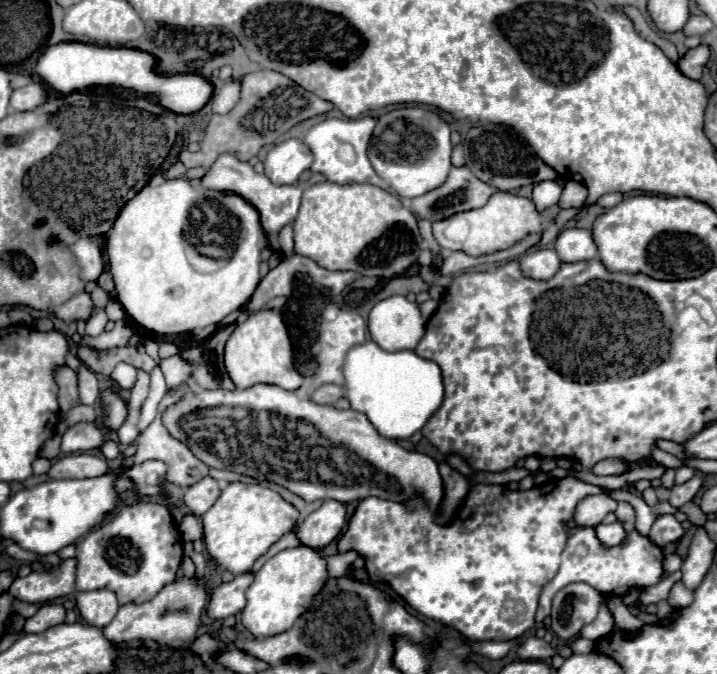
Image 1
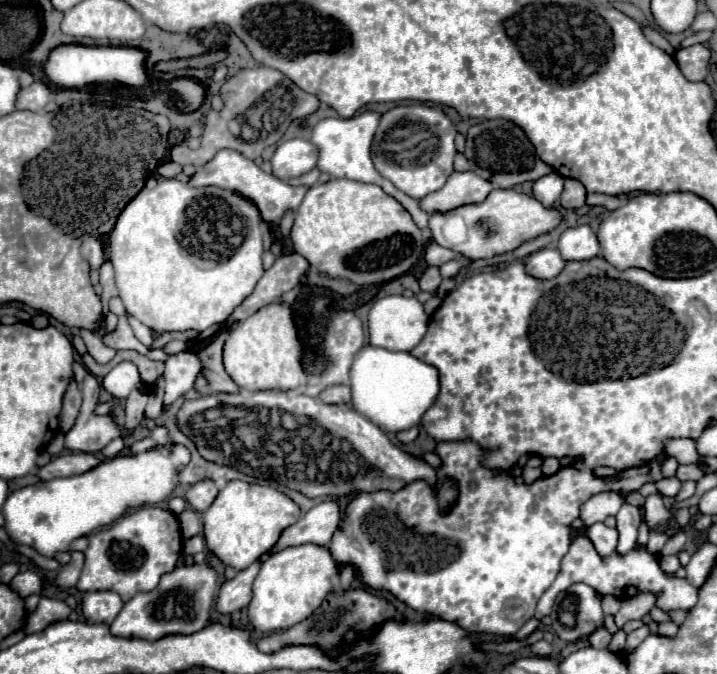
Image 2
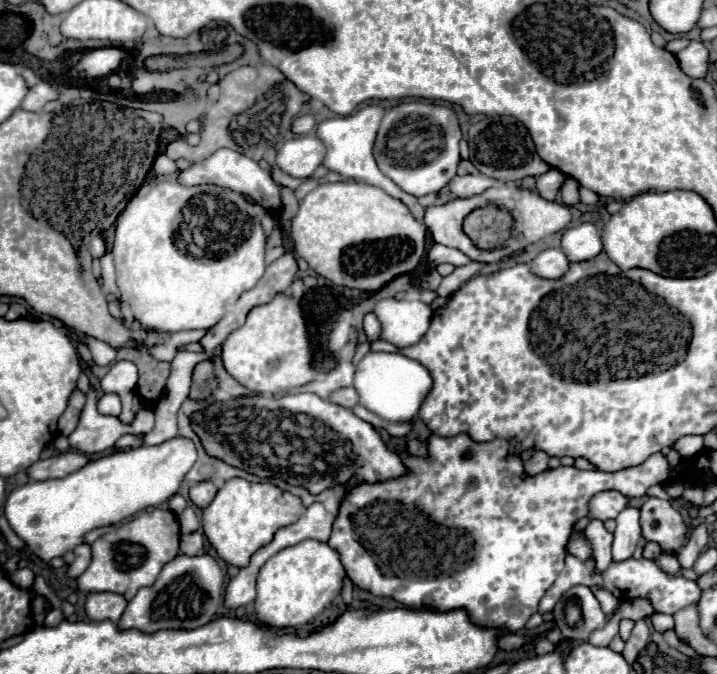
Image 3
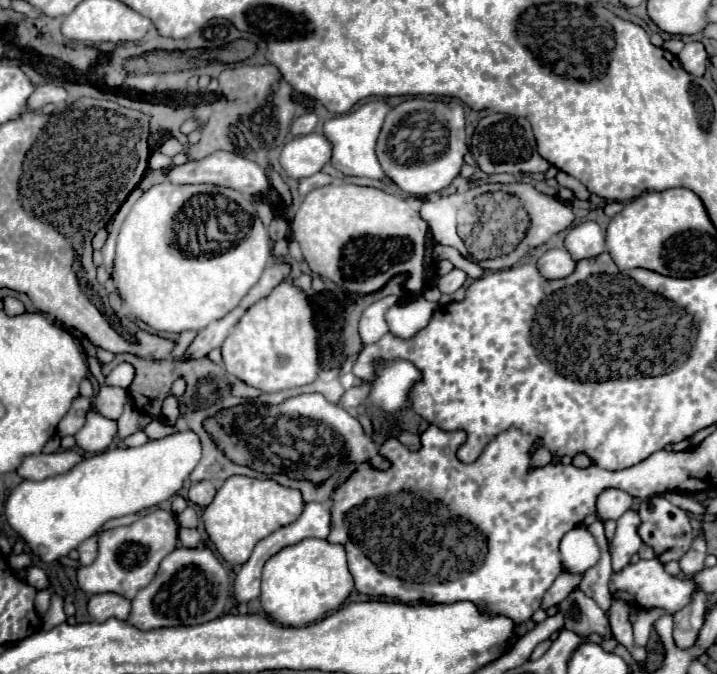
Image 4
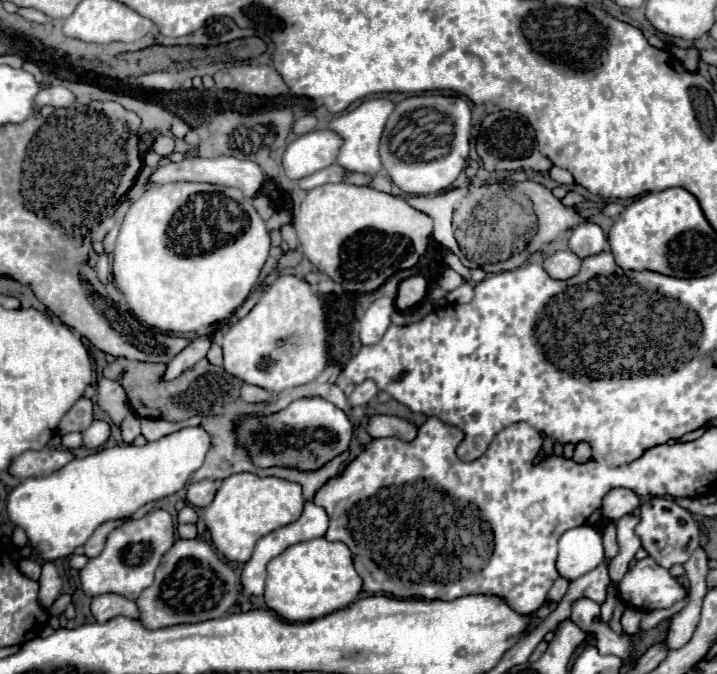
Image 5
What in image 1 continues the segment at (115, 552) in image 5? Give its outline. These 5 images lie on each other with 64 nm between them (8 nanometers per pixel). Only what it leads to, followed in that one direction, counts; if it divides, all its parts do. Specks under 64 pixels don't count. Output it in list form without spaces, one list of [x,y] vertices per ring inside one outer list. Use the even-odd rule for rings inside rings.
[[[136,500],[132,504],[122,502],[120,508],[106,518],[100,526],[92,528],[78,544],[76,544],[76,590],[98,590],[108,588],[116,594],[118,604],[144,604],[160,592],[160,588],[172,584],[176,580],[180,562],[182,562],[182,536],[172,520],[168,508],[164,504],[152,500]]]

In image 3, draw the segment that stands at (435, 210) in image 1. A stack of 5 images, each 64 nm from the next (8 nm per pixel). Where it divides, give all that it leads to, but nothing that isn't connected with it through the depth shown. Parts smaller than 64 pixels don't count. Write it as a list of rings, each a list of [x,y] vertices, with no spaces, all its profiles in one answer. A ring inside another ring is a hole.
[[[466,174],[466,176],[454,176],[440,192],[440,200],[456,200],[456,198],[468,198],[482,194],[486,188],[496,186],[498,182],[484,176],[484,174]]]

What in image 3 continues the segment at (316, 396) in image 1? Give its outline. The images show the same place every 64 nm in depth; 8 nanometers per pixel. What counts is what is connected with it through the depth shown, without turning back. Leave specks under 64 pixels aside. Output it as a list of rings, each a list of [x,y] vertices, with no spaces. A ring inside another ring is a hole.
[[[348,386],[348,388],[338,388],[336,392],[332,392],[328,396],[328,400],[334,404],[340,404],[344,408],[354,408],[358,404],[358,394],[352,386]]]

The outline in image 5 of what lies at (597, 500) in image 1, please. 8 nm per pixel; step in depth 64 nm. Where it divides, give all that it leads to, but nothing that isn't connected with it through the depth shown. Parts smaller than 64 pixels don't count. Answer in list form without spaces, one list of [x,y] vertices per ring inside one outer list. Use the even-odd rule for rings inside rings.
[[[612,488],[602,500],[602,516],[608,520],[618,520],[624,514],[632,514],[640,506],[640,498],[626,488]]]

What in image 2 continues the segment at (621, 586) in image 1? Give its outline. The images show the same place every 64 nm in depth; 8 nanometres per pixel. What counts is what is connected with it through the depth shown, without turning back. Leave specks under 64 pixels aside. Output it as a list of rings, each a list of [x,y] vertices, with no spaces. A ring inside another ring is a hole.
[[[578,534],[570,542],[570,550],[562,558],[562,568],[560,568],[556,580],[542,594],[534,616],[538,620],[548,616],[558,592],[566,590],[570,584],[576,584],[576,582],[584,582],[584,584],[592,586],[602,596],[610,594],[610,596],[616,596],[620,600],[628,600],[640,592],[654,592],[658,596],[656,606],[662,610],[678,610],[678,608],[690,610],[692,604],[696,604],[696,600],[698,600],[698,588],[690,586],[684,578],[664,574],[660,564],[658,564],[658,556],[648,552],[646,546],[636,546],[636,548],[632,548],[632,552],[626,552],[624,556],[620,556],[618,552],[612,552],[612,556],[600,556],[592,544],[592,540],[588,540],[586,534]]]

